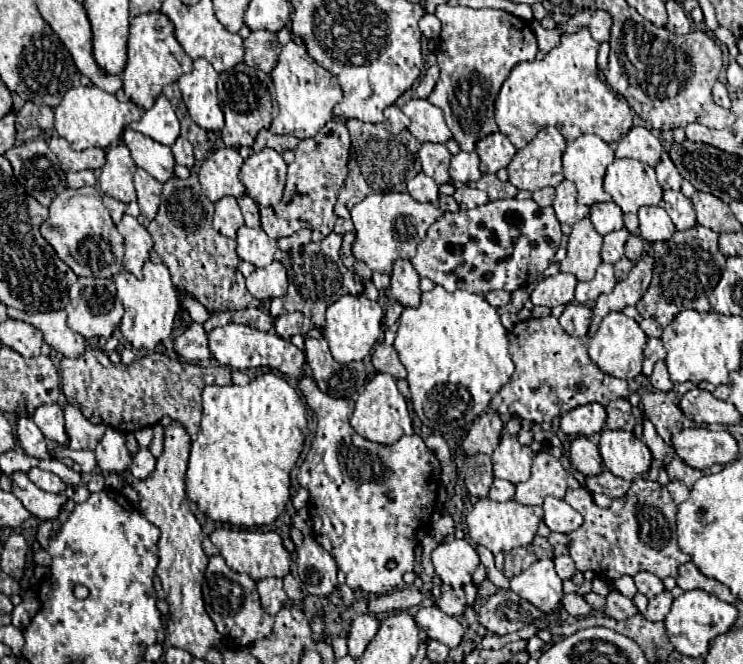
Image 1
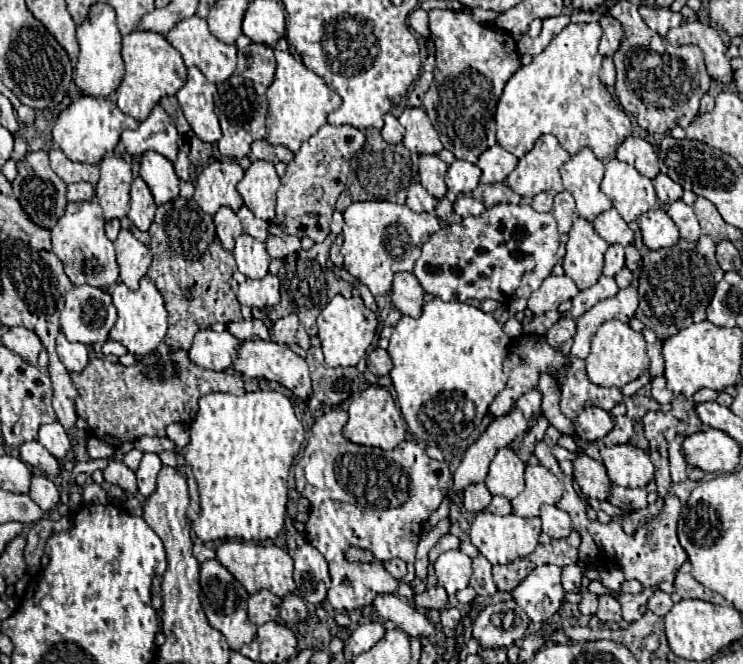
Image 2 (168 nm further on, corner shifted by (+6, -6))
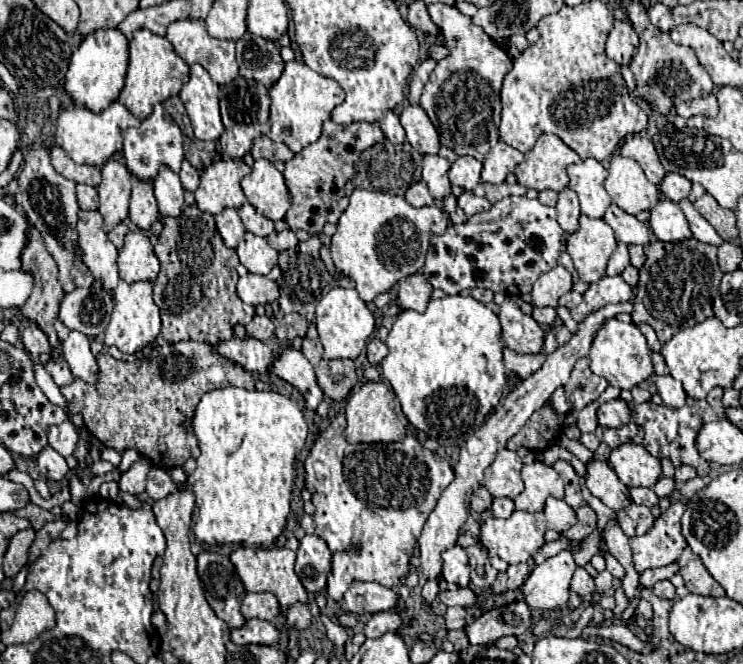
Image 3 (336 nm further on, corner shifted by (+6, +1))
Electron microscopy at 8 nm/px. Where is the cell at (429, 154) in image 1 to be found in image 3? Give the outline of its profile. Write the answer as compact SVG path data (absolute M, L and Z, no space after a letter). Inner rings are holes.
M437 154L423 156L423 180L427 182L429 192L435 200L443 200L445 196L451 194L451 186L449 186L449 178L447 178L449 168L451 168L451 164Z

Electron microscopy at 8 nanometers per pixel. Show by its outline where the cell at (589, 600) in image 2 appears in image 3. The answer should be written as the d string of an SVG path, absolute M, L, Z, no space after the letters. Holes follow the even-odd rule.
M599 572L599 576L595 578L595 594L605 594L605 592L609 592L611 588L613 588L613 576L609 574L609 572Z

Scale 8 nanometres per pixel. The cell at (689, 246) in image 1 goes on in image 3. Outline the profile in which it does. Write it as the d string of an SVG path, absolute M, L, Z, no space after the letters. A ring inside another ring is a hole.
M651 238L645 246L645 264L639 272L635 310L631 314L633 322L647 322L653 326L661 344L665 344L673 334L689 328L709 316L711 310L711 284L723 276L717 264L717 246L703 244L695 238L681 242L661 242Z

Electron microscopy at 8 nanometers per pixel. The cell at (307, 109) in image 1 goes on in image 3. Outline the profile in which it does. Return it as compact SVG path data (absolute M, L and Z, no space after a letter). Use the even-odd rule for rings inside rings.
M285 62L281 78L269 88L271 96L271 130L269 138L273 142L283 142L291 152L301 152L307 144L313 144L321 136L321 126L329 118L331 110L345 100L343 88L317 72L313 72L305 62Z

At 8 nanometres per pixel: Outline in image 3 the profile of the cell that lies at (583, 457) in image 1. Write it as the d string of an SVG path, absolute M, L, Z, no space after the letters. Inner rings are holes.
M589 460L587 462L587 474L585 484L593 496L597 496L605 506L619 510L631 504L627 486L617 478L613 468L607 462L601 460Z

